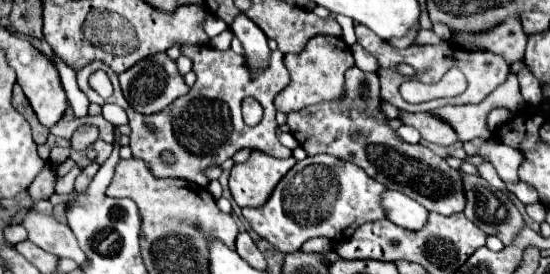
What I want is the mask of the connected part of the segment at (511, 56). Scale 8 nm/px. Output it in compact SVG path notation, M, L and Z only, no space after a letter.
M509 18L507 22L499 24L495 30L489 30L489 34L479 36L463 36L463 40L469 40L471 44L479 48L487 48L489 52L501 54L509 64L521 60L527 44L527 36L523 36L523 28L519 26L517 18Z

